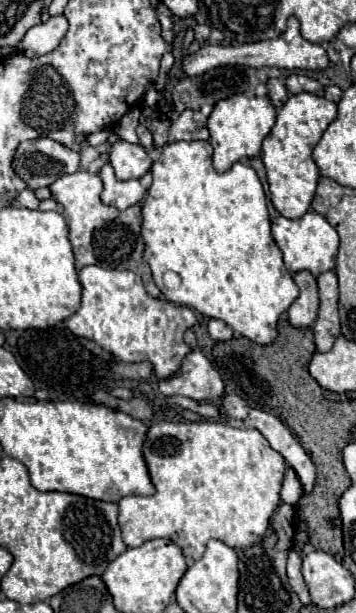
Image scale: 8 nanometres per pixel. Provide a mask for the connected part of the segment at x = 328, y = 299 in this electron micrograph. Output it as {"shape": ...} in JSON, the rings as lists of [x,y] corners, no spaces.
{"shape":[[[323,272],[317,278],[319,284],[319,316],[313,324],[315,332],[315,346],[317,352],[327,352],[335,338],[339,336],[339,288],[337,288],[337,276],[335,272]]]}

